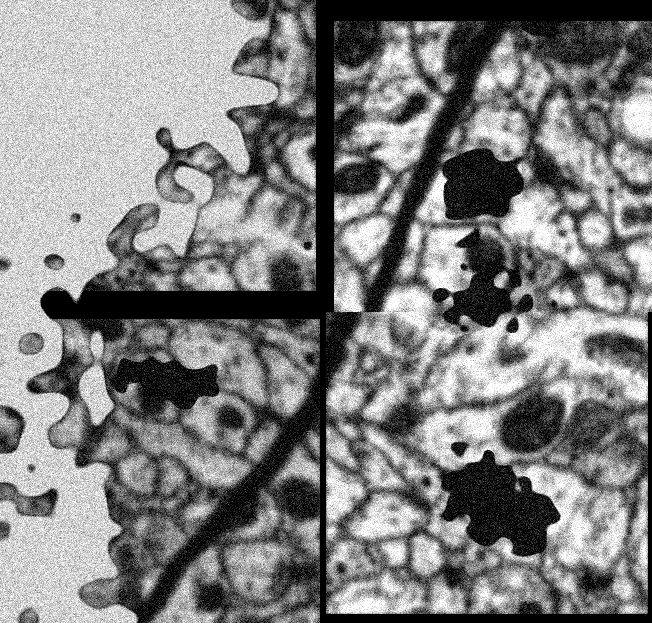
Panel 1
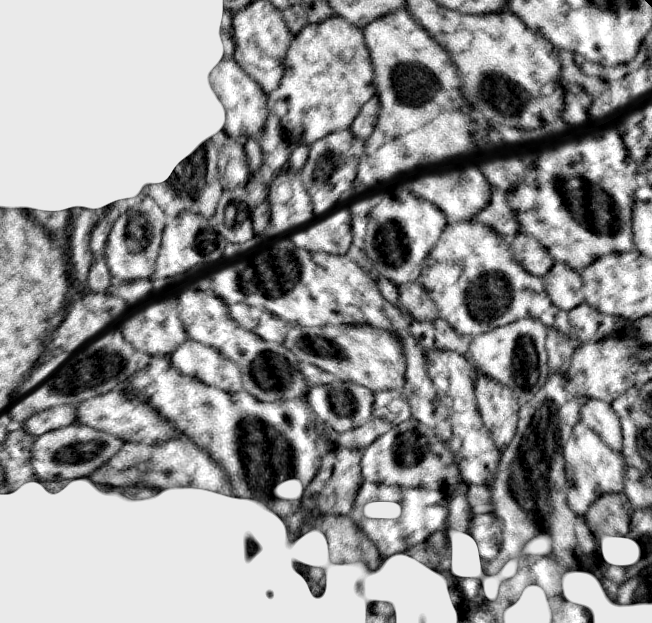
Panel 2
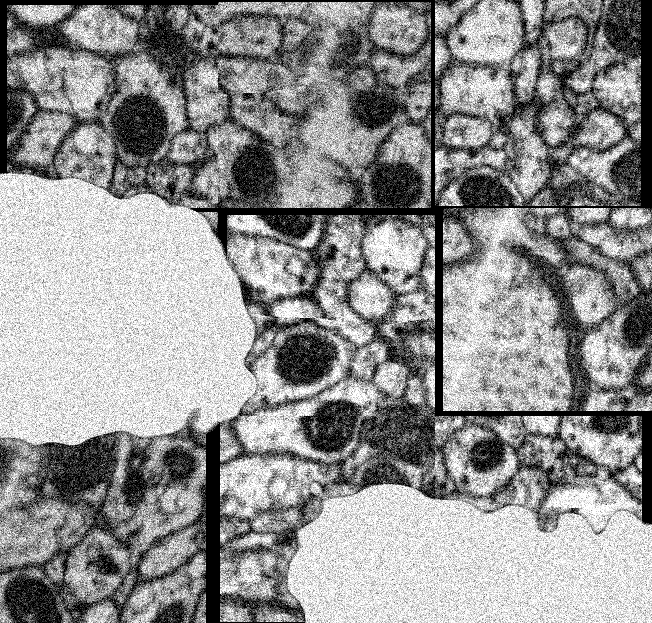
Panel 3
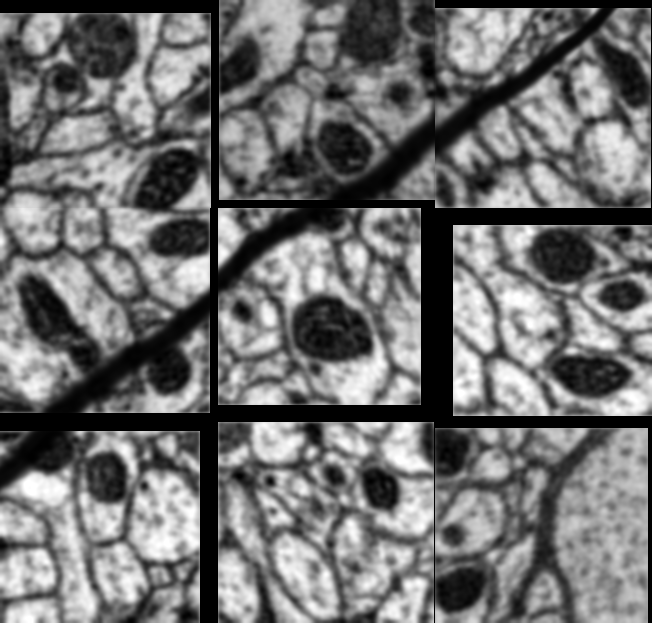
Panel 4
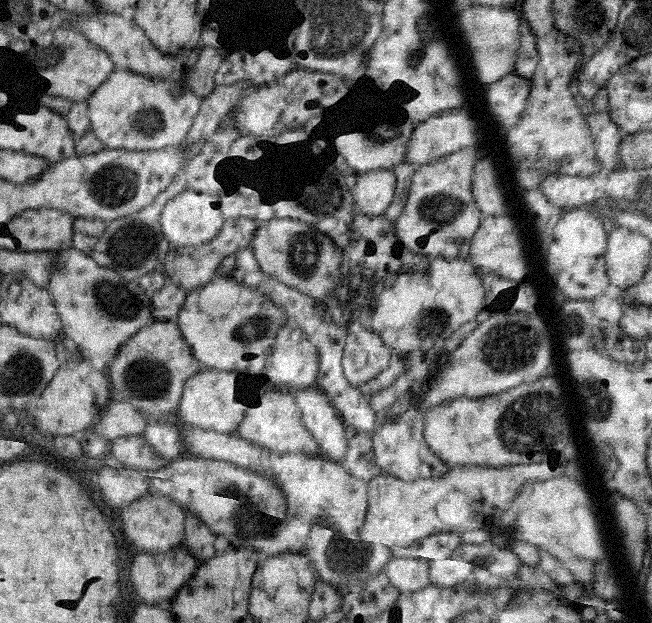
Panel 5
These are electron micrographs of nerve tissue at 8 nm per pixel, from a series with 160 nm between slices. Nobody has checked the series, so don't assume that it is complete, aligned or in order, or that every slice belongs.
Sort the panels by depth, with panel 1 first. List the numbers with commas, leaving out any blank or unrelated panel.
1, 5, 3, 4, 2

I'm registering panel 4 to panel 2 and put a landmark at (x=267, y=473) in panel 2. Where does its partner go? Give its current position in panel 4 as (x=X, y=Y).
(x=442, y=173)

